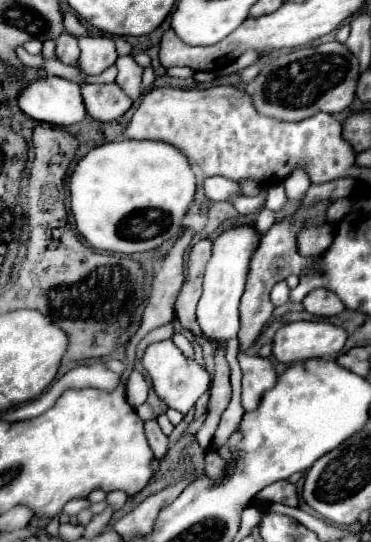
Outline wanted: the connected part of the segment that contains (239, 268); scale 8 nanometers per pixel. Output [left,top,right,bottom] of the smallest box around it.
[198,225,260,341]

